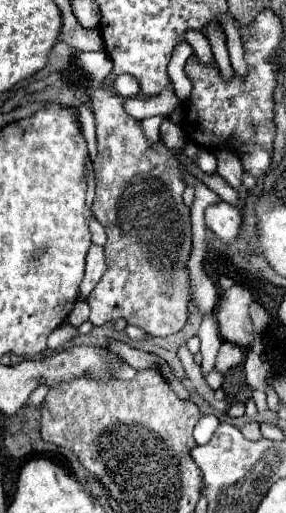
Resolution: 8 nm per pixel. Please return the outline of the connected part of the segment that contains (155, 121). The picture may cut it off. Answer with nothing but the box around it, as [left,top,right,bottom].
[142,116,164,142]

